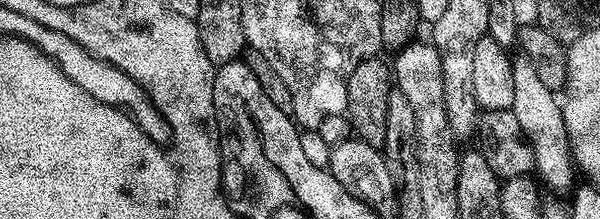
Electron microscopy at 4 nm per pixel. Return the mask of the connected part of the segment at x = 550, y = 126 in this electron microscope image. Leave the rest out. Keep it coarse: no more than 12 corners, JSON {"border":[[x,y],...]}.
{"border":[[527,55],[514,57],[513,106],[538,179],[570,193],[577,164],[563,104]]}

